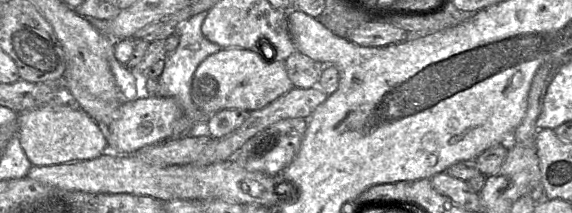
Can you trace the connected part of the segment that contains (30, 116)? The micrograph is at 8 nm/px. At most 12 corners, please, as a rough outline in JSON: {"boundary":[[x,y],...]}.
{"boundary":[[73,103],[18,114],[33,166],[91,160],[105,130]]}

